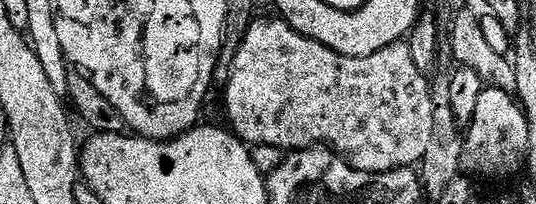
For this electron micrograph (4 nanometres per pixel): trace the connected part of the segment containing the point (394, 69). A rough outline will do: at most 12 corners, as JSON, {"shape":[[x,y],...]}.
{"shape":[[254,19],[223,93],[246,145],[420,165],[408,43],[344,56]]}

